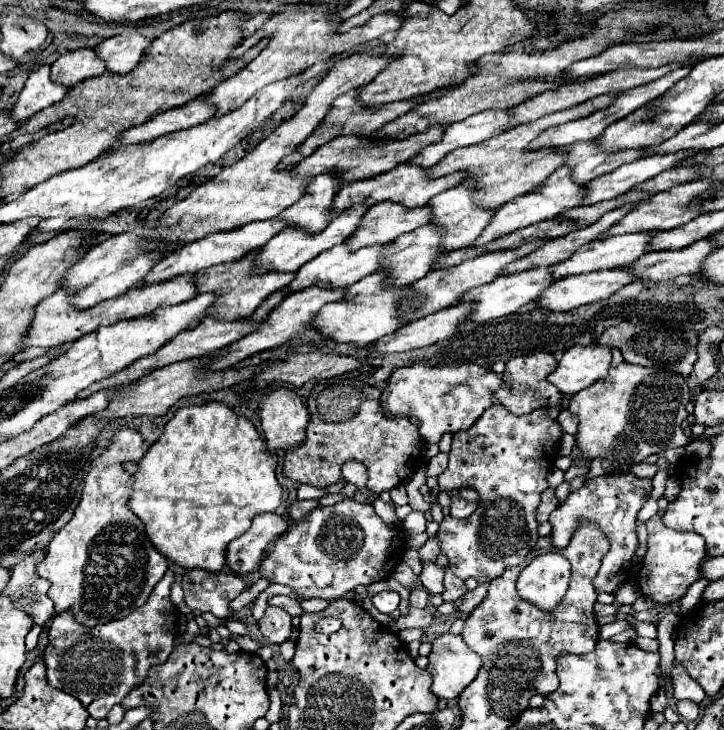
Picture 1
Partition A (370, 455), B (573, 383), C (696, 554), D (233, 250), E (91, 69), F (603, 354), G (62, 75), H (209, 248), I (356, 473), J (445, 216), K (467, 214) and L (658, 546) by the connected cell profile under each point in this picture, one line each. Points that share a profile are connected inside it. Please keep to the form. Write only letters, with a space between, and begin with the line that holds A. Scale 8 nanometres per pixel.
A
B F
C L
D H
E G
I
J K

